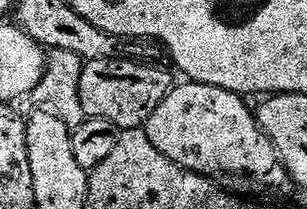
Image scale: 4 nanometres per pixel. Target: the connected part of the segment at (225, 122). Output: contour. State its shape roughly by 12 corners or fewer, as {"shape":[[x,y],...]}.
{"shape":[[187,80],[146,122],[194,174],[289,182],[240,95]]}

